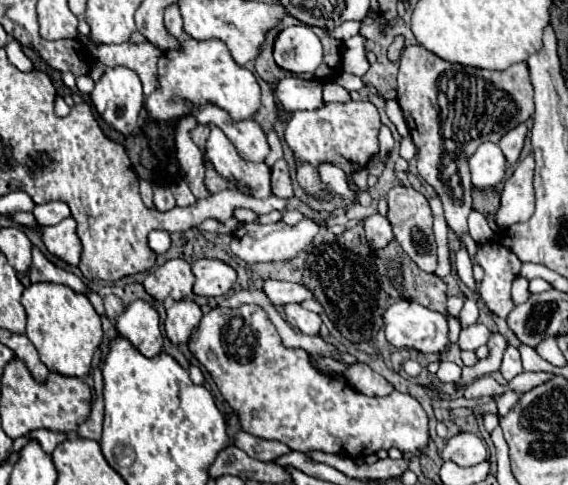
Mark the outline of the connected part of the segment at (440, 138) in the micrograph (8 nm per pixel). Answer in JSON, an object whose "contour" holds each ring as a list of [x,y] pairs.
{"contour":[[[420,44],[408,46],[404,48],[402,58],[400,58],[398,104],[408,122],[410,136],[418,148],[418,174],[436,190],[438,198],[444,204],[444,216],[446,216],[448,226],[456,232],[462,246],[468,250],[470,258],[474,258],[478,244],[468,236],[468,224],[466,224],[466,218],[472,212],[472,196],[470,196],[472,182],[470,182],[470,170],[466,170],[466,160],[474,154],[474,150],[482,142],[486,140],[498,142],[506,132],[526,122],[534,114],[528,66],[520,62],[502,72],[492,72],[492,70],[480,70],[472,66],[446,62],[438,58],[436,54],[428,52]]]}

